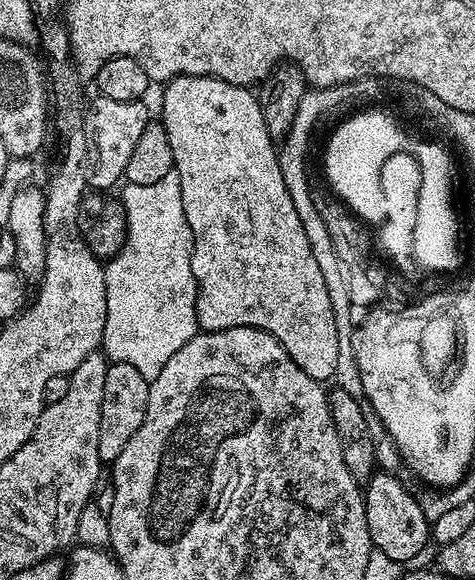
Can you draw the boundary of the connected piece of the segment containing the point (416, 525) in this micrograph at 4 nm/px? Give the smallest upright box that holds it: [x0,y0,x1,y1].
[364,470,431,562]

